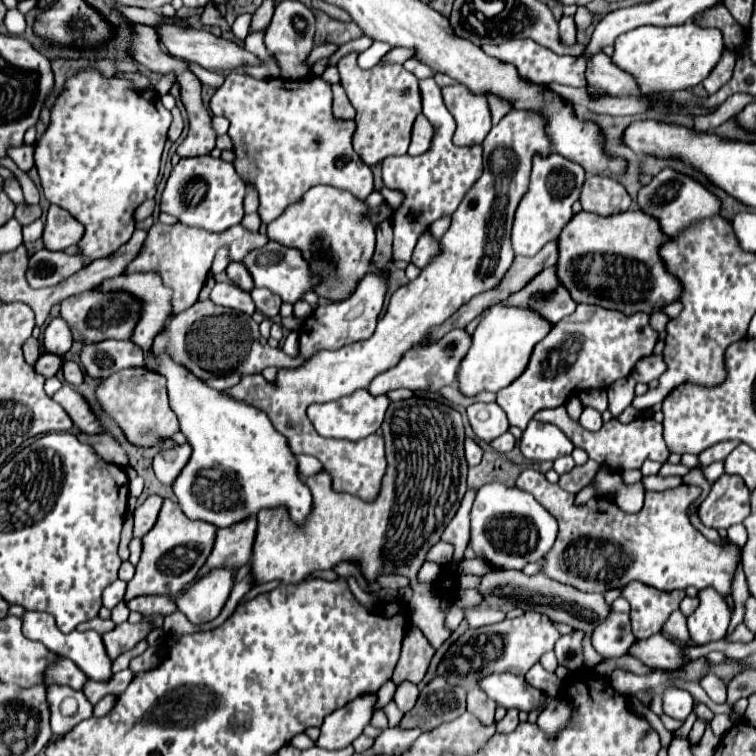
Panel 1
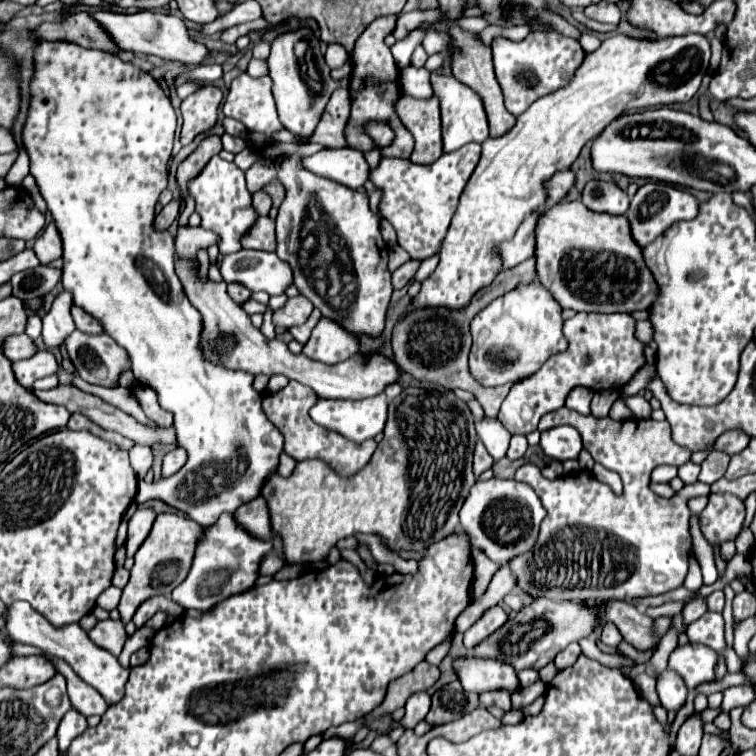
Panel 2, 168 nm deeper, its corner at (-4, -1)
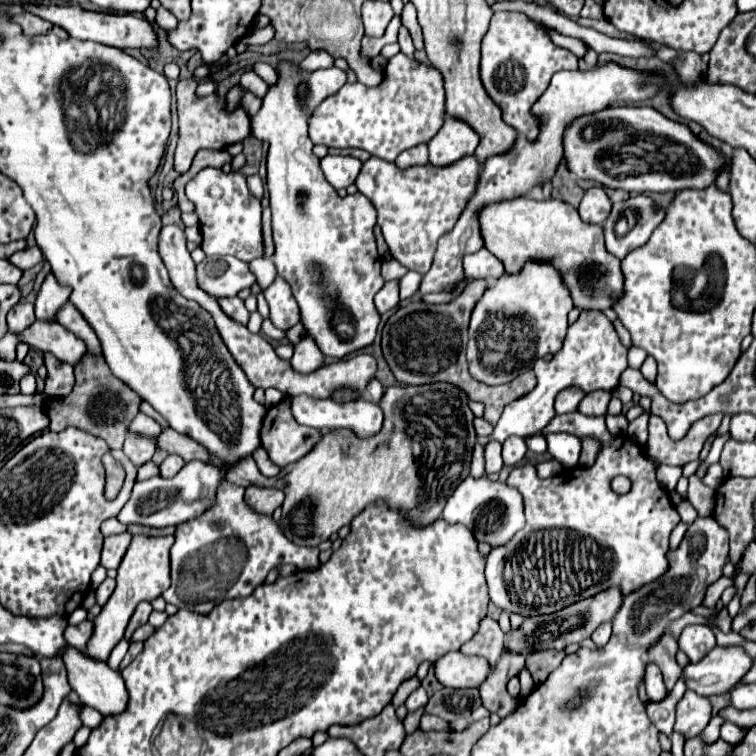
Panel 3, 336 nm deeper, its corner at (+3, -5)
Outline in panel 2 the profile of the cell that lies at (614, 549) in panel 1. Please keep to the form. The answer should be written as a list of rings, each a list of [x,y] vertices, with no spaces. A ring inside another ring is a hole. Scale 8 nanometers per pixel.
[[[558,408],[558,412],[550,412],[542,416],[538,430],[544,432],[554,426],[574,426],[582,440],[584,448],[592,454],[595,462],[602,464],[608,470],[614,470],[622,476],[624,492],[614,494],[610,486],[598,482],[592,472],[580,470],[574,476],[562,476],[556,480],[548,480],[540,474],[536,464],[524,464],[516,470],[516,480],[526,482],[538,494],[542,506],[546,508],[546,518],[540,524],[538,540],[532,550],[520,554],[508,562],[512,574],[516,576],[516,584],[520,592],[532,598],[554,598],[554,600],[636,600],[646,596],[658,596],[680,588],[684,584],[688,572],[688,552],[692,550],[690,532],[688,532],[688,518],[690,510],[686,500],[698,495],[708,496],[710,486],[702,482],[685,485],[672,498],[662,498],[650,490],[650,475],[658,465],[677,465],[690,461],[692,452],[680,444],[676,444],[670,436],[670,424],[656,422],[656,420],[612,420],[596,418],[596,416],[582,416],[570,408]]]

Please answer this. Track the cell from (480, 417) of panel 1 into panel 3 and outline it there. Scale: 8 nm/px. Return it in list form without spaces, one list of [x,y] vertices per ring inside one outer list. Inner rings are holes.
[[[491,440],[485,444],[485,472],[499,472],[503,468],[503,460],[501,460],[501,444]]]

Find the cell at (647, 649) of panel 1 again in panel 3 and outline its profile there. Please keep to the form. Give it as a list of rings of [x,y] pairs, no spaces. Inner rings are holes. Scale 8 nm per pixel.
[[[715,646],[703,660],[683,668],[687,690],[701,696],[729,692],[751,668],[751,656],[741,646]]]

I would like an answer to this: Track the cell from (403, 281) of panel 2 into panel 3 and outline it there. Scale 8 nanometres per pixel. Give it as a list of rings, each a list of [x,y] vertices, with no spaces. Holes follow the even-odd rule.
[[[389,280],[383,284],[383,288],[375,294],[375,306],[383,314],[399,304],[399,280]]]

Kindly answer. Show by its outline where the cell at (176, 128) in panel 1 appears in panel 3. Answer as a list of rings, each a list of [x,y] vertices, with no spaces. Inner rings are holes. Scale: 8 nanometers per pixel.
[[[195,78],[179,80],[177,84],[177,114],[179,114],[179,142],[175,150],[175,170],[187,172],[191,166],[191,160],[199,148],[211,148],[211,150],[223,150],[233,142],[241,142],[251,132],[251,122],[247,114],[239,108],[237,112],[225,110],[225,100],[211,94],[205,98],[195,96]]]

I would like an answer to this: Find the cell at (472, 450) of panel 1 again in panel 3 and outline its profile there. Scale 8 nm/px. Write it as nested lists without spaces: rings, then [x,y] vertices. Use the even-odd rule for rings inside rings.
[[[477,442],[473,450],[473,460],[471,460],[471,476],[479,478],[485,474],[485,460],[483,460],[483,446]]]

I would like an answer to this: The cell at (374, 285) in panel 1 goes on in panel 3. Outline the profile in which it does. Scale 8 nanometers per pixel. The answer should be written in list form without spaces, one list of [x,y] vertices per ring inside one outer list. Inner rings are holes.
[[[305,336],[297,346],[295,346],[295,354],[291,358],[291,366],[297,372],[313,372],[317,368],[323,366],[325,356],[319,352],[315,340],[311,340],[311,336]]]

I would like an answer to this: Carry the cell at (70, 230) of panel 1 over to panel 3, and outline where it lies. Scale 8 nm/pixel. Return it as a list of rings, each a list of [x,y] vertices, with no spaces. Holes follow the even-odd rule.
[[[31,246],[31,248],[25,248],[25,250],[21,250],[21,252],[15,252],[11,258],[9,258],[9,262],[13,262],[17,268],[21,268],[21,270],[29,270],[29,268],[33,268],[35,264],[39,264],[39,262],[43,262],[43,254],[39,252],[39,246]]]

